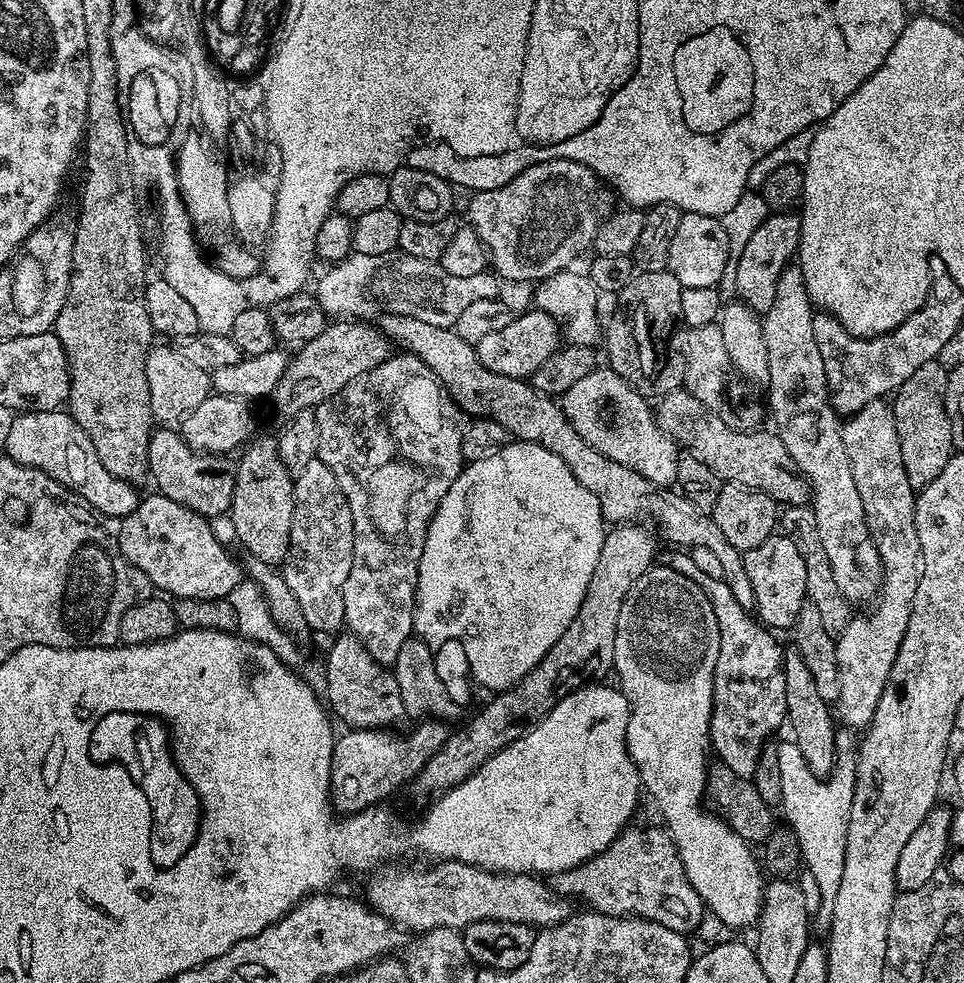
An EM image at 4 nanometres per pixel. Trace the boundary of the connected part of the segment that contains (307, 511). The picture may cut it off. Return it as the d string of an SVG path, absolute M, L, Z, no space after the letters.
M314 459L294 476L294 518L290 522L290 546L282 565L286 586L302 606L309 629L336 634L344 628L342 590L350 578L354 530L350 506L338 486L338 478L321 460Z

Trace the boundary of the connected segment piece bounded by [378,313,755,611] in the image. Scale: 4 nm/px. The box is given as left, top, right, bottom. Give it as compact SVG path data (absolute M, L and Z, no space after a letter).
M387 313L380 319L382 319L381 322L378 322L380 331L393 343L396 343L399 347L401 345L403 351L409 352L430 366L431 372L435 374L436 379L440 381L440 384L447 390L455 404L459 406L461 413L469 417L472 415L472 418L476 420L483 419L498 422L513 439L521 443L540 445L543 449L557 455L562 462L565 462L566 466L570 467L570 472L574 474L574 478L577 478L578 482L585 486L586 490L590 491L590 494L594 494L598 500L599 510L607 523L648 522L644 520L650 520L658 526L659 531L657 530L657 533L659 537L661 539L666 538L672 543L672 546L688 550L703 546L706 550L713 551L721 562L722 580L726 582L726 586L729 586L738 604L748 611L755 607L754 590L751 589L750 578L747 577L745 571L743 553L730 545L730 542L723 537L722 530L719 530L718 524L714 522L711 515L698 511L694 504L683 496L683 493L654 485L648 479L644 479L637 471L632 471L629 467L622 466L621 463L614 462L598 454L574 430L574 426L570 425L569 420L564 416L563 407L553 397L541 394L525 379L514 379L508 375L494 374L493 371L486 370L477 356L475 345L466 343L455 332L455 329L433 326L421 319L410 318L408 315Z

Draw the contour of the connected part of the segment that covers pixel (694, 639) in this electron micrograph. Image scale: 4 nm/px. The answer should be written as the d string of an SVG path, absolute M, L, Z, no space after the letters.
M653 566L645 570L634 586L630 586L630 594L626 594L622 610L618 610L618 634L614 634L614 676L620 679L618 687L628 699L635 723L636 720L640 723L640 729L637 732L635 729L628 737L628 755L636 763L643 791L652 795L664 819L663 827L682 858L686 878L702 898L705 909L729 930L751 929L760 919L760 907L764 901L766 880L762 875L761 861L757 853L756 856L752 853L755 851L748 841L734 834L725 820L706 810L704 805L704 784L708 781L710 763L714 666L718 662L719 649L720 631L714 606L710 606L710 598L702 594L693 577L684 576L667 566Z

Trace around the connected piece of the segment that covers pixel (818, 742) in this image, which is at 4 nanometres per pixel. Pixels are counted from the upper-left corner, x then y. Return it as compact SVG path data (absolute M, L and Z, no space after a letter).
M794 646L783 649L784 677L786 678L786 720L792 724L791 739L802 750L802 758L806 758L806 766L818 777L825 777L836 764L836 734L834 712L830 704L822 700L814 684L809 667L802 660L802 654Z

